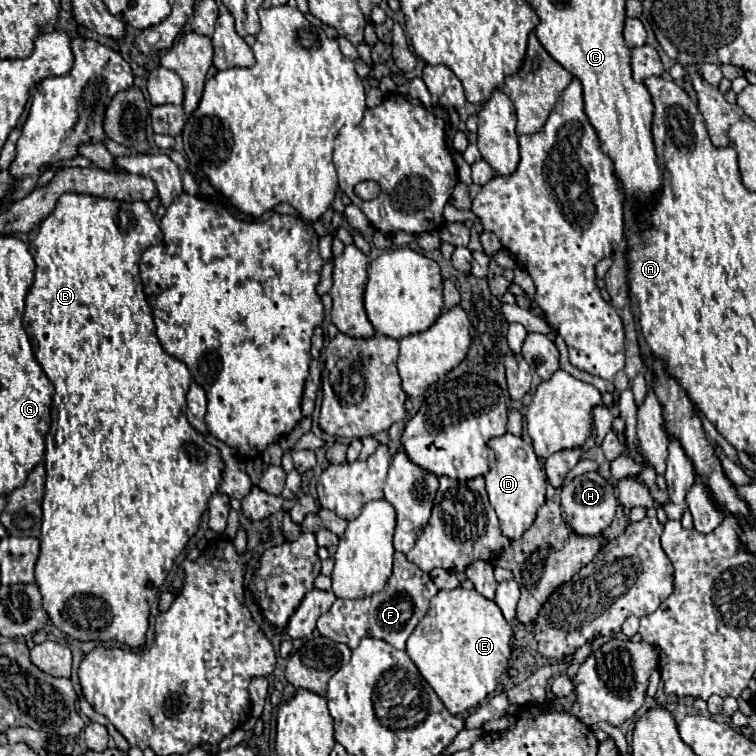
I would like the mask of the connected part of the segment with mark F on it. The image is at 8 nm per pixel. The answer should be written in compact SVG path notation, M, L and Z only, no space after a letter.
M402 552L394 554L394 570L388 578L384 590L356 600L338 598L332 608L318 618L318 632L334 642L342 642L348 648L356 648L360 638L372 636L386 640L394 648L404 648L408 636L414 632L420 618L426 614L430 598L438 594L438 588L430 580L426 572L422 572L416 564L410 564Z

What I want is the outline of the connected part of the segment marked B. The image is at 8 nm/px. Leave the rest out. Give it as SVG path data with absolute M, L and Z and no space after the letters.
M62 194L54 212L40 222L38 234L30 242L30 254L36 262L36 278L26 296L26 310L22 316L24 330L30 336L34 356L50 382L56 388L54 406L52 406L52 426L46 434L46 490L42 500L42 538L40 538L40 558L36 564L36 584L44 598L44 608L50 620L68 636L76 640L116 640L130 648L140 648L146 640L148 630L148 598L158 596L158 588L166 580L168 570L172 568L176 556L184 550L192 534L196 534L200 518L208 508L210 496L218 490L222 480L222 458L218 450L206 442L206 438L196 432L186 420L186 392L192 384L192 376L186 364L170 356L158 336L152 316L152 308L142 290L138 264L142 252L154 244L162 242L162 232L154 214L146 202L120 202L98 198L90 194Z

